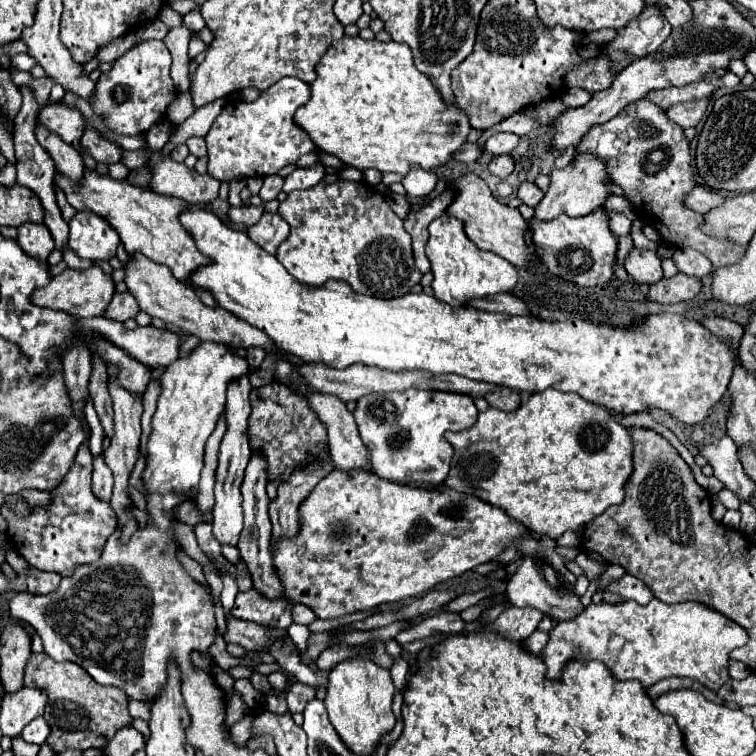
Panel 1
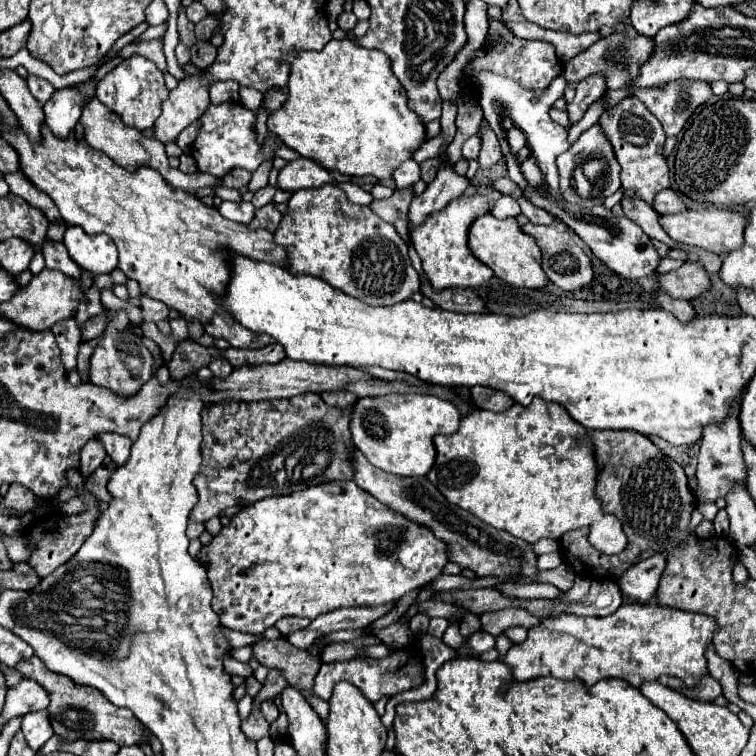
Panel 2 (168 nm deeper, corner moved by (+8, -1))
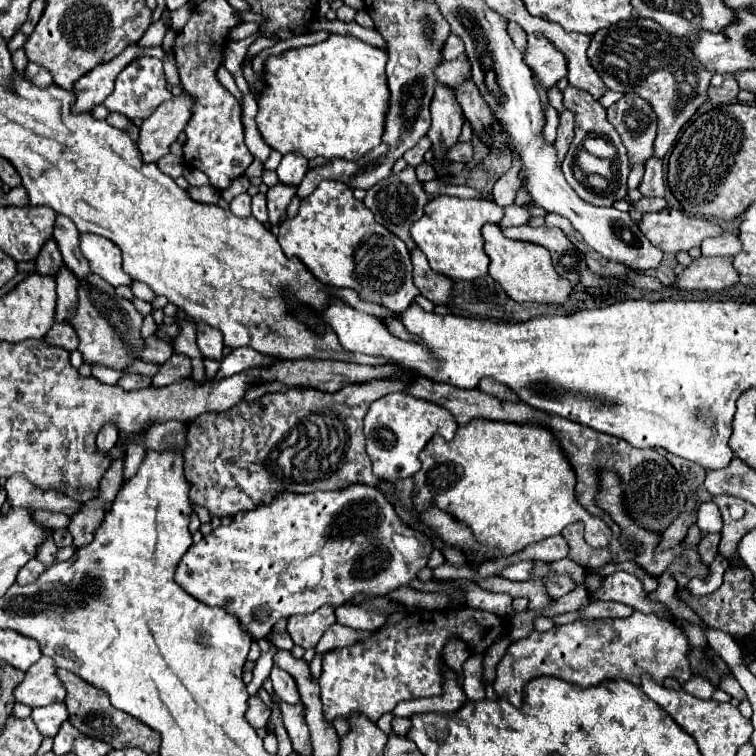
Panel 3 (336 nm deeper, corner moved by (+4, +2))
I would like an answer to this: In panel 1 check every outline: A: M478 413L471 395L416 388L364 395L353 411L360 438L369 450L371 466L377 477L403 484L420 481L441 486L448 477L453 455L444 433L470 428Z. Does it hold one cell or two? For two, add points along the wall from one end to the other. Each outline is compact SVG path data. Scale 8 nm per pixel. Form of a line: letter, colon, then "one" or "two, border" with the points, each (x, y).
A: one

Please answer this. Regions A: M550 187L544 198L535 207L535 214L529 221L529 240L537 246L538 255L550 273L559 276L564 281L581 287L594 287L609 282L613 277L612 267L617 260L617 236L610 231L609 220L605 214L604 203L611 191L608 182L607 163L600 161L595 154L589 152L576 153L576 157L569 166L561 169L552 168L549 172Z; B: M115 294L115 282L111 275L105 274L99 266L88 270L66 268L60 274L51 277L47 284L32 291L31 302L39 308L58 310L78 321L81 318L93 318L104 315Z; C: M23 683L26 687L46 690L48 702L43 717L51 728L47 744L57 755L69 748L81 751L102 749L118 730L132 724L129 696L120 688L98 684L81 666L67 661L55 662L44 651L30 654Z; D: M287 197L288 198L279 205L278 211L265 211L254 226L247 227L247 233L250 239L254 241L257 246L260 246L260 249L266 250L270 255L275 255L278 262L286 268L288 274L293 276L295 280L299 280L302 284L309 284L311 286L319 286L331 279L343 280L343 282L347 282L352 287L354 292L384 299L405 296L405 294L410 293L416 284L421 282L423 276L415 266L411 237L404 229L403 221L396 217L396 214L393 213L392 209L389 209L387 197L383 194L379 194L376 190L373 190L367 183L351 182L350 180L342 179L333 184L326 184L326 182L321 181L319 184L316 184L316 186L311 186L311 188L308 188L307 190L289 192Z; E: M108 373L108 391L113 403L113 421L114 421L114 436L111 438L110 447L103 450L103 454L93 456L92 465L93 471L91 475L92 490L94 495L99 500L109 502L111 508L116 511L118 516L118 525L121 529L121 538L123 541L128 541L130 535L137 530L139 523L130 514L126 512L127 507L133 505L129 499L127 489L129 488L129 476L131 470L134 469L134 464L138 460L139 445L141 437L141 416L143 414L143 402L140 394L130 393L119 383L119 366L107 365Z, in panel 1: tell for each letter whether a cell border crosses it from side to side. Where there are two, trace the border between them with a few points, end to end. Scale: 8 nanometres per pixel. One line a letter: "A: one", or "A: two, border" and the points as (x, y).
A: two, border (603, 208), (580, 216), (570, 216), (562, 213), (546, 220), (534, 217)
B: one
C: one
D: two, border (276, 211), (289, 226), (289, 231), (275, 249), (275, 254)
E: two, border (103, 454), (103, 460), (109, 467), (113, 477), (110, 500)

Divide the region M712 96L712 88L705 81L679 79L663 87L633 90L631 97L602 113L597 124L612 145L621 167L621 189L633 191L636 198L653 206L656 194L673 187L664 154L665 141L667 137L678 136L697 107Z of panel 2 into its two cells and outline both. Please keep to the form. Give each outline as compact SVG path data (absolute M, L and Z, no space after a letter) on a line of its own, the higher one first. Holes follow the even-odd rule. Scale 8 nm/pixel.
M679 79L663 87L633 90L632 96L644 103L662 123L667 137L672 137L678 136L697 107L713 96L713 91L705 81Z
M631 96L622 99L616 106L607 108L597 124L612 145L614 156L621 167L621 189L633 191L636 198L653 206L656 194L673 187L668 158L664 154L667 135L662 123L640 99Z

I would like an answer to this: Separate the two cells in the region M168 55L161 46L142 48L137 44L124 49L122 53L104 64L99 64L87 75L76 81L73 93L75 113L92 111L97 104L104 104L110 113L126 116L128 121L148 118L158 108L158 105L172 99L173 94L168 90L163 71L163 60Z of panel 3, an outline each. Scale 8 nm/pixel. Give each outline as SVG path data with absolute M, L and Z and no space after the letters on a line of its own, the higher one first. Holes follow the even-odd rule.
M137 44L124 49L122 53L104 64L99 64L87 75L81 76L76 81L73 93L75 94L75 102L73 111L75 113L92 111L94 106L102 104L106 97L112 93L116 77L128 64L133 60L143 57L154 57L156 59L165 60L168 55L161 46L150 46L150 48L142 48Z
M146 56L133 60L118 74L114 89L103 104L110 110L110 113L126 116L128 121L136 118L144 120L158 108L158 105L172 99L173 94L167 89L168 85L163 71L163 60Z

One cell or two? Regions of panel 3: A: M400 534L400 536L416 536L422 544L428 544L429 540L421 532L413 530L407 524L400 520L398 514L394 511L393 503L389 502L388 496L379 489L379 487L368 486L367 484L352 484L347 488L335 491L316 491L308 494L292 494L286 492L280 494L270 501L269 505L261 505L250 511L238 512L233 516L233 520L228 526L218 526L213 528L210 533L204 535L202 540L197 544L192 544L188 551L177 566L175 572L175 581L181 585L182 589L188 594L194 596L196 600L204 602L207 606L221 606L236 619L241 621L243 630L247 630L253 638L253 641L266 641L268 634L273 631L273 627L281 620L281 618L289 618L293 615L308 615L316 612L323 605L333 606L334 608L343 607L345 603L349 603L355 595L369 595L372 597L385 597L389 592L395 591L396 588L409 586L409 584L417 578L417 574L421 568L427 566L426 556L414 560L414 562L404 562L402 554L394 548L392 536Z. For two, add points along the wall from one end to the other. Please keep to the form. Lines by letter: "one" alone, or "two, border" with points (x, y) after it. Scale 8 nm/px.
A: one

